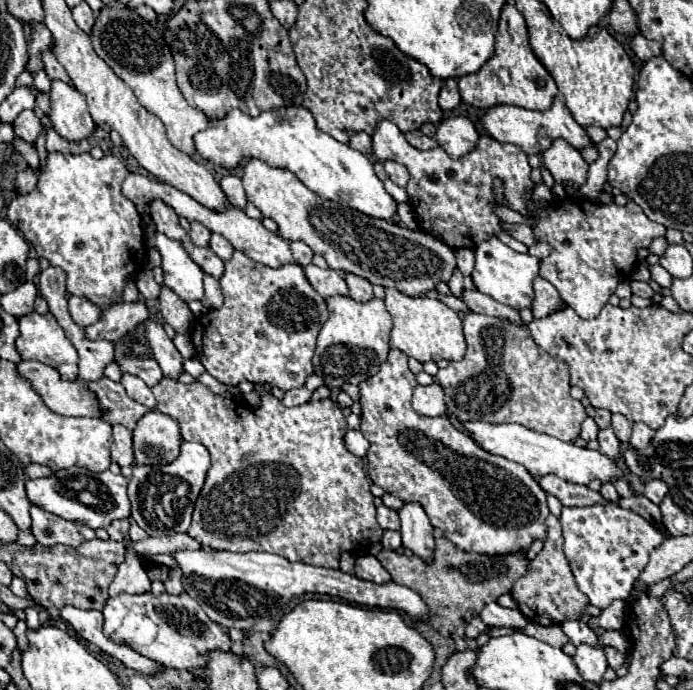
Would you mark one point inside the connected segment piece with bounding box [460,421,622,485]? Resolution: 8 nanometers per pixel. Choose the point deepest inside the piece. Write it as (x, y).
(541, 454)

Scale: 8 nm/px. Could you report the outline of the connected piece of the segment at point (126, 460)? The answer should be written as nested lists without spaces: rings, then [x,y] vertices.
[[[112,425],[112,461],[116,461],[120,467],[134,463],[134,451],[132,451],[132,431],[122,425]]]

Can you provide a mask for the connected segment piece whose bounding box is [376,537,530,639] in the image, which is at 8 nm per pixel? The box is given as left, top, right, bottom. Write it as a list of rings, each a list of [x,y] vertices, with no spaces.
[[[446,537],[436,539],[432,563],[424,563],[418,555],[406,557],[396,551],[382,549],[376,559],[392,575],[392,581],[416,591],[422,601],[428,605],[428,623],[436,627],[442,637],[464,639],[464,629],[474,615],[490,601],[496,601],[500,595],[510,593],[516,579],[524,577],[530,567],[526,553],[508,553],[508,555],[480,555],[460,551]]]

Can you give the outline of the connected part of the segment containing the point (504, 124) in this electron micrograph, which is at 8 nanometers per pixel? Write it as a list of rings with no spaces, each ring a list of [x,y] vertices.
[[[558,97],[554,99],[554,103],[552,103],[552,107],[548,111],[530,111],[530,109],[524,109],[524,107],[494,105],[494,107],[486,109],[486,113],[480,117],[480,125],[482,125],[482,129],[490,137],[494,137],[494,139],[498,139],[502,143],[512,143],[512,145],[522,147],[522,151],[526,155],[540,155],[540,153],[544,153],[552,145],[552,141],[558,139],[558,137],[566,139],[576,149],[582,149],[582,147],[590,145],[590,139],[588,139],[584,127],[580,127],[572,119],[570,109]]]

